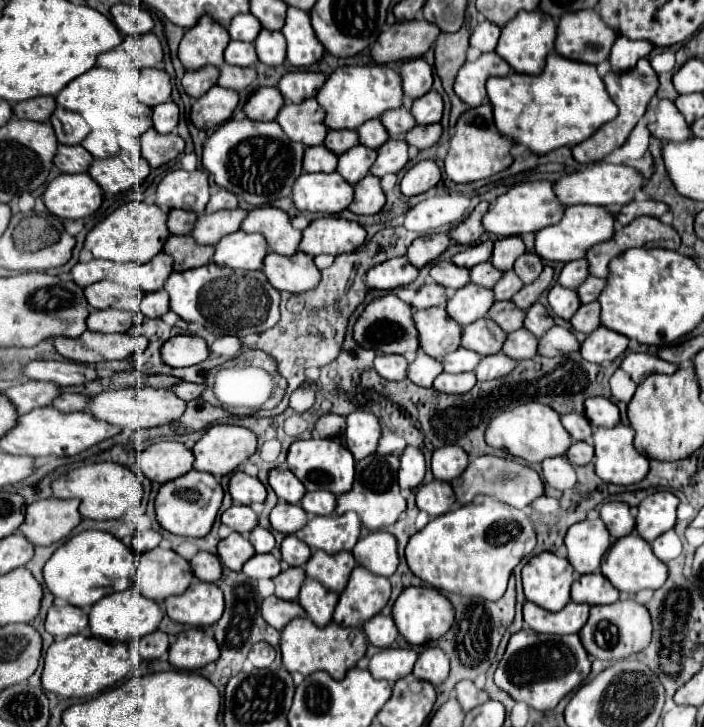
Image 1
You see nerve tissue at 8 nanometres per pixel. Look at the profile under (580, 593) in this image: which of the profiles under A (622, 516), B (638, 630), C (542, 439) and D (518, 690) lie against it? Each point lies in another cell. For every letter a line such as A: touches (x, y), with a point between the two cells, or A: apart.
A: apart
B: touches (604, 604)
C: apart
D: apart

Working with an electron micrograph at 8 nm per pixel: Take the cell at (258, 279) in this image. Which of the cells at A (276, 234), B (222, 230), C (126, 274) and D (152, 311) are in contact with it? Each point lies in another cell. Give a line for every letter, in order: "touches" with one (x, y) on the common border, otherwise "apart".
A: apart
B: apart
C: touches (166, 279)
D: touches (168, 297)

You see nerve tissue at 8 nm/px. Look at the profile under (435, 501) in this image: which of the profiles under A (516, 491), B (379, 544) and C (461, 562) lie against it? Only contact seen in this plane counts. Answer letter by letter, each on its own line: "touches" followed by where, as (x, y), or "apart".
A: touches (454, 494)
B: apart
C: touches (444, 513)

